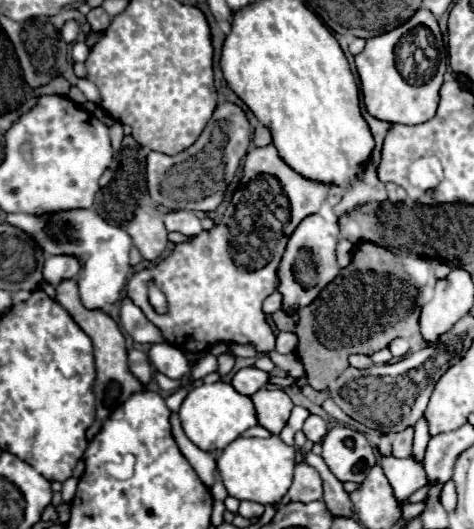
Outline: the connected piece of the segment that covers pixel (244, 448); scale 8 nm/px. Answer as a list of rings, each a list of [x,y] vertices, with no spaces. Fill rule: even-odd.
[[[272,435],[270,439],[238,437],[222,451],[216,463],[218,463],[222,483],[230,497],[236,497],[238,501],[246,499],[246,501],[268,505],[268,503],[278,503],[280,497],[290,489],[292,473],[296,465],[294,455],[296,455],[296,449],[282,443],[278,435]]]

